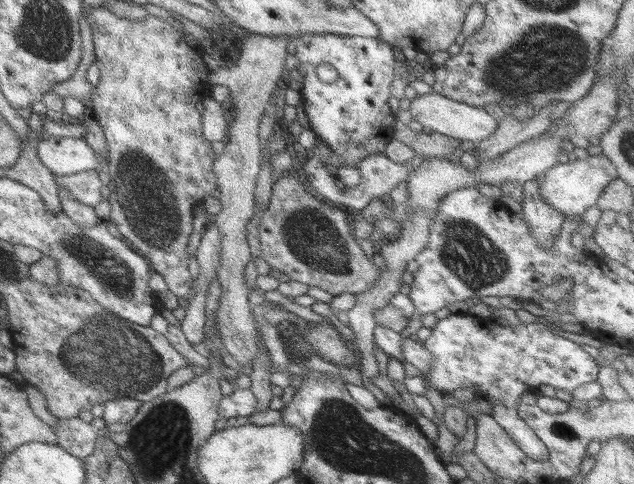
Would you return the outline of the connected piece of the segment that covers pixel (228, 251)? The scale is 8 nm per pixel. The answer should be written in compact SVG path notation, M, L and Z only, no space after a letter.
M249 32L241 38L240 53L238 59L232 67L220 68L218 71L210 71L207 82L211 86L227 87L230 90L229 97L232 101L232 121L227 123L226 144L218 156L214 156L211 163L211 170L215 177L216 187L219 191L217 200L220 201L220 211L214 214L214 225L216 226L218 236L220 236L220 255L218 255L218 267L216 268L215 279L220 284L220 299L218 299L218 308L216 309L216 328L218 335L224 345L224 351L237 363L236 367L246 366L253 357L266 355L269 353L262 346L257 346L257 333L254 332L254 319L249 307L249 301L252 297L249 289L245 285L244 266L251 261L249 247L246 240L246 224L253 216L255 211L255 199L253 198L253 189L262 162L260 155L260 143L258 142L258 123L267 107L269 95L277 87L281 87L280 72L285 63L287 55L286 45L292 42L294 37L290 36L265 36L256 35Z

